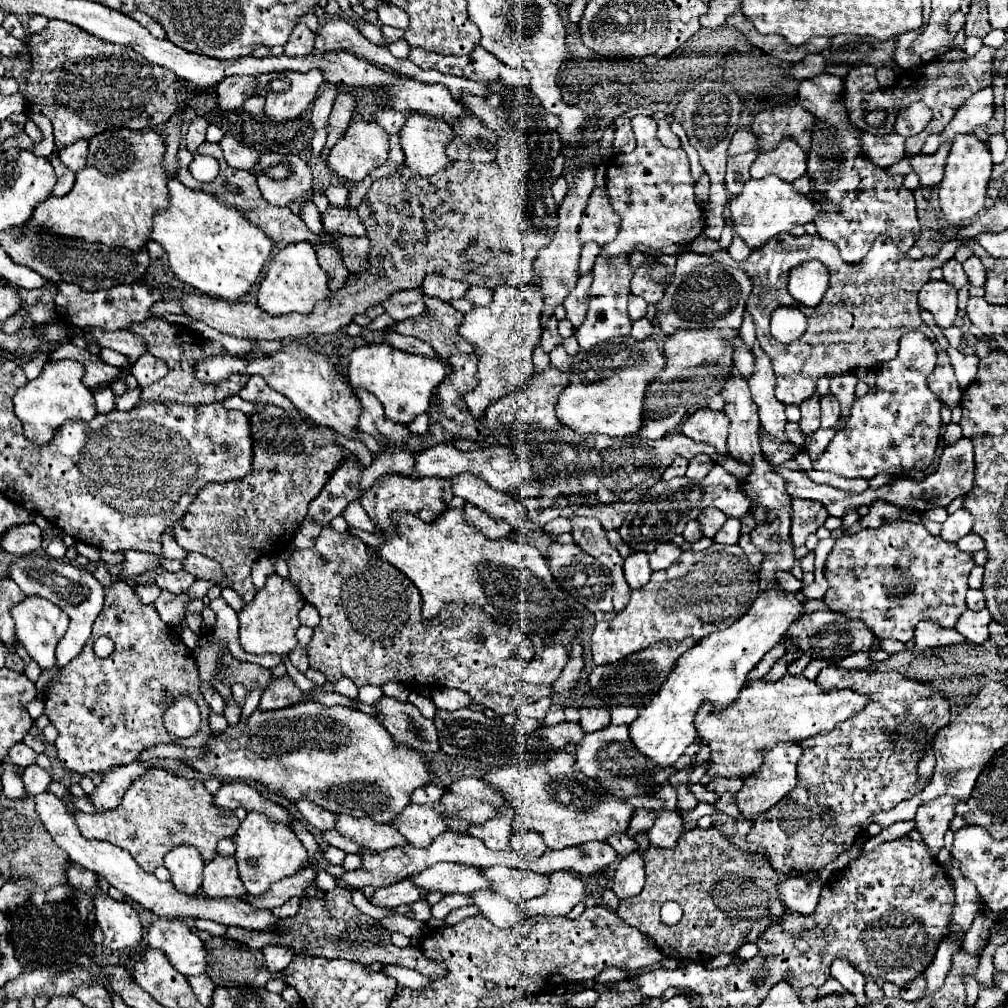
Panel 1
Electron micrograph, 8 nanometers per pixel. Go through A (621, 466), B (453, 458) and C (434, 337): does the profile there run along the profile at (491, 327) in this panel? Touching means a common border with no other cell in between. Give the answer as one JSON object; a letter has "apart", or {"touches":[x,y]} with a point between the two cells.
{"A":{"touches":[475,388]},"B":"apart","C":{"touches":[464,337]}}

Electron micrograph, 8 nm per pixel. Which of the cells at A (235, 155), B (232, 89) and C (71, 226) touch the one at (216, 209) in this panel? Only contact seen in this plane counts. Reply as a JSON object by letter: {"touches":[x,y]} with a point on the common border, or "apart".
{"A":"apart","B":"apart","C":{"touches":[161,208]}}

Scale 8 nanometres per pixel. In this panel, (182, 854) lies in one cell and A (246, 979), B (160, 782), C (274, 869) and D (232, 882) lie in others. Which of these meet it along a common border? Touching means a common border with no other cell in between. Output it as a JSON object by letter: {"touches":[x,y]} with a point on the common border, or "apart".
{"A":"apart","B":{"touches":[182,845]},"C":"apart","D":{"touches":[201,878]}}

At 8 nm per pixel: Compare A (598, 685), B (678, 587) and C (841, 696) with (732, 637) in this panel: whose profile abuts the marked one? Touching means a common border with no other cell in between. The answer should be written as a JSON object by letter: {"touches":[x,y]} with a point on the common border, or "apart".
{"A":{"touches":[667,675]},"B":{"touches":[733,622]},"C":{"touches":[713,712]}}

